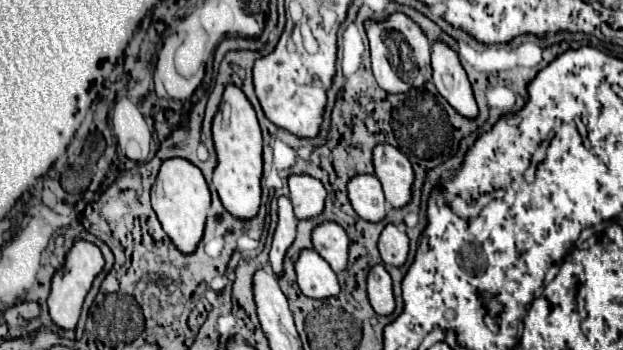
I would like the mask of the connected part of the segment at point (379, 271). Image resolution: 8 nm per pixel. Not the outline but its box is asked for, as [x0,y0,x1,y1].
[368,266,396,316]

